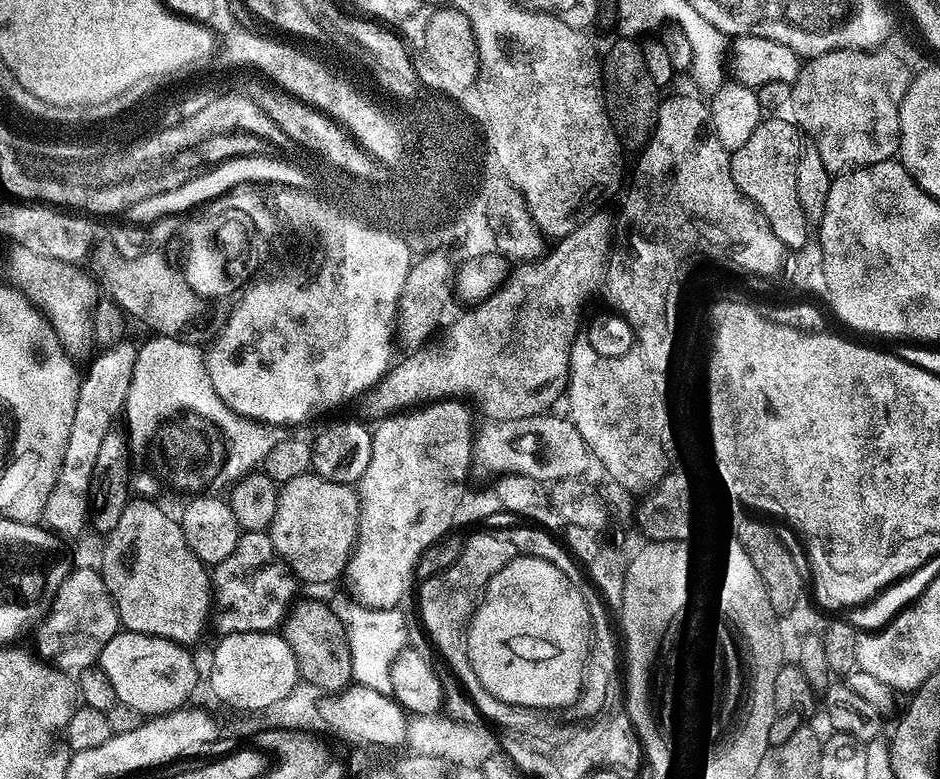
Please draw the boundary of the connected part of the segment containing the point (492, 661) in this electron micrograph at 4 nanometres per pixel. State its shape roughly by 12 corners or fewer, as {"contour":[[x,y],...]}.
{"contour":[[518,555],[466,624],[496,700],[549,710],[580,682],[584,602]]}

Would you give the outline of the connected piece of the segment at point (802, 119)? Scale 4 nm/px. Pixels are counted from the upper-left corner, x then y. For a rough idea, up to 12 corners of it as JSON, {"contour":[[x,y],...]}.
{"contour":[[898,53],[811,57],[795,123],[828,172],[899,153]]}

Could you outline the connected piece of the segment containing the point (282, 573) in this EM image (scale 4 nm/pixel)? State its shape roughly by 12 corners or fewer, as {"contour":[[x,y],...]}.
{"contour":[[267,531],[211,569],[217,633],[271,632],[298,581]]}

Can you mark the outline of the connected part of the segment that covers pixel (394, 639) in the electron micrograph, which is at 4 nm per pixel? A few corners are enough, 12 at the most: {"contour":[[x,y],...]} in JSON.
{"contour":[[331,601],[351,679],[391,693],[410,644],[399,607]]}

